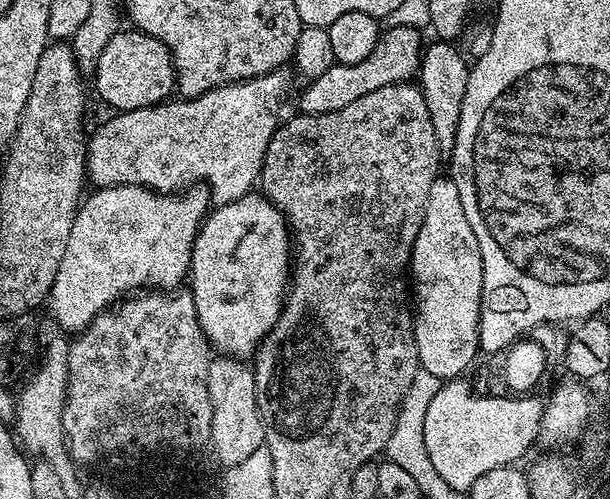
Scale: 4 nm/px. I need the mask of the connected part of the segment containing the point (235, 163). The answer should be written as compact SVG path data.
M275 69L272 73L266 73L260 77L254 77L248 81L233 81L229 85L222 85L216 89L210 89L200 95L200 97L188 97L186 99L168 99L157 105L141 107L140 109L125 109L116 112L115 117L108 119L104 125L99 125L95 129L95 134L86 138L87 142L87 175L86 180L92 181L95 189L108 189L114 185L144 185L146 189L154 189L156 193L166 193L168 195L178 194L184 189L190 189L192 185L204 184L207 186L211 200L216 206L225 203L233 203L233 199L241 199L246 193L252 192L256 188L259 180L259 173L263 169L265 151L269 147L269 139L273 139L275 130L281 124L279 108L283 105L283 96L287 93L291 81L286 77L283 69Z

